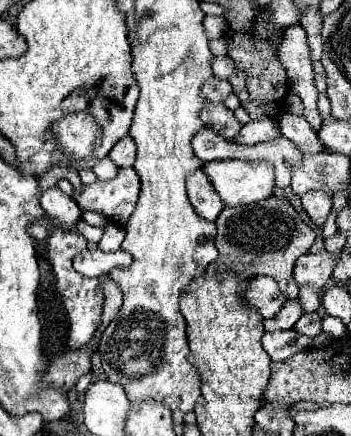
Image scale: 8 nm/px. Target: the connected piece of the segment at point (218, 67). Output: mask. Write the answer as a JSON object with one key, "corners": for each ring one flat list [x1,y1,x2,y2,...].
{"corners":[[214,57,212,67,216,79,228,79,234,73,234,61,230,57]]}

